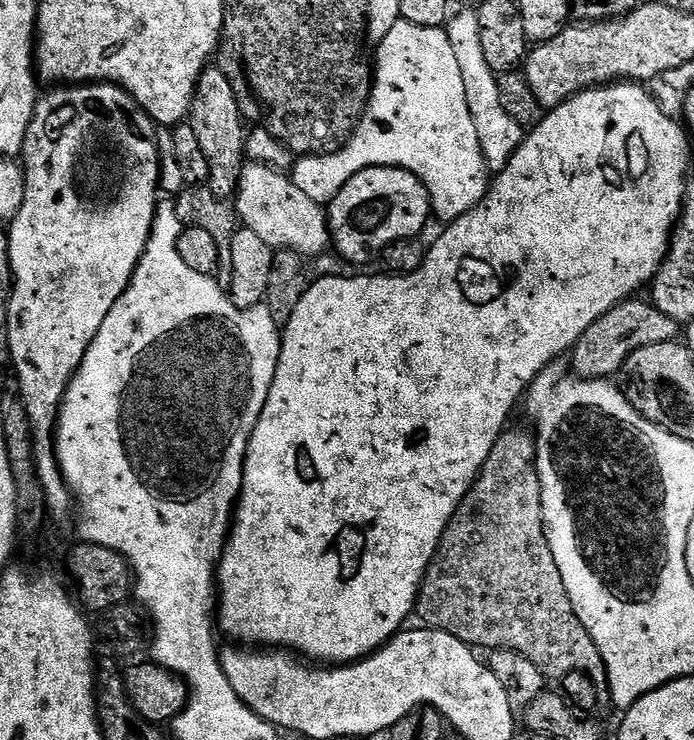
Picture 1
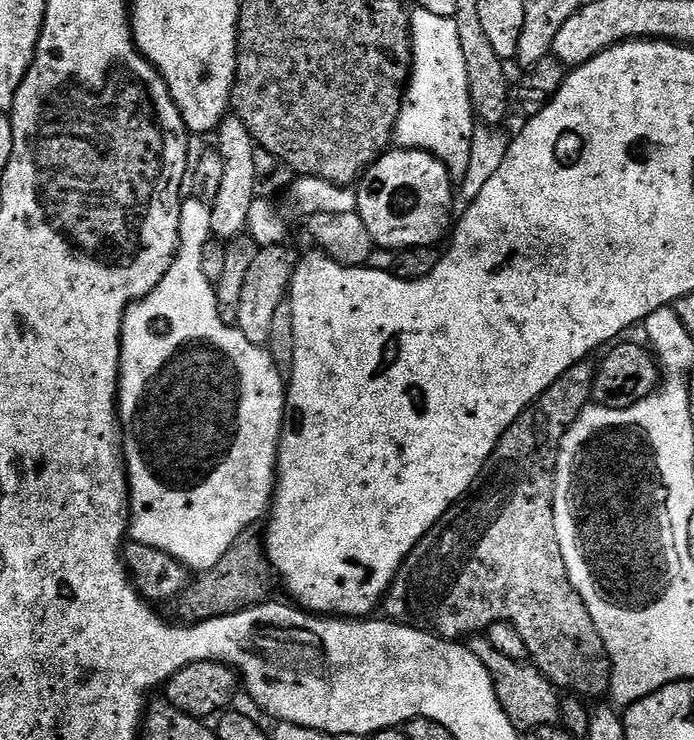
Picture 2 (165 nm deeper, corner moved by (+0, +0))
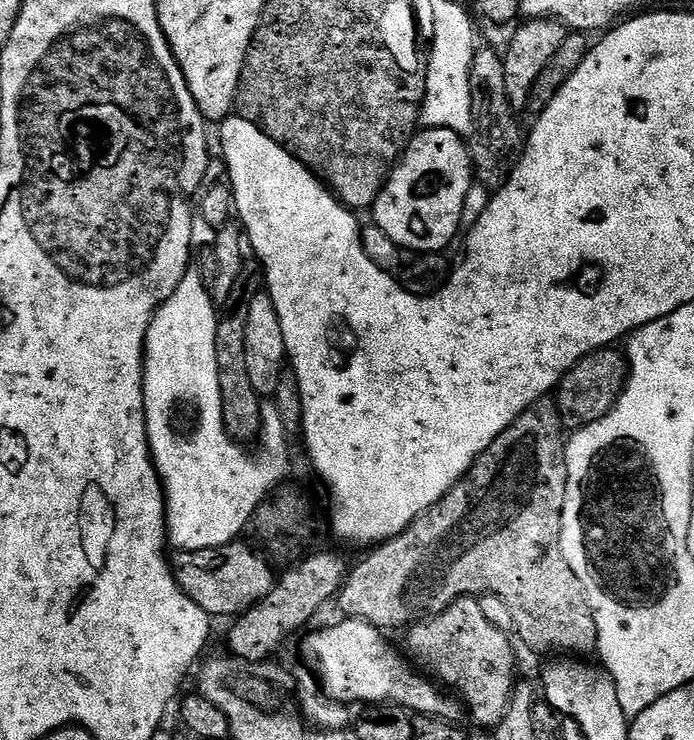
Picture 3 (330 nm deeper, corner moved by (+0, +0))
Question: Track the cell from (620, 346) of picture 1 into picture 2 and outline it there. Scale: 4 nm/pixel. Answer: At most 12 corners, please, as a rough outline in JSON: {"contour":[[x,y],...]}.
{"contour":[[570,366],[502,434],[382,601],[445,640],[513,628],[557,689],[612,663],[566,574]]}

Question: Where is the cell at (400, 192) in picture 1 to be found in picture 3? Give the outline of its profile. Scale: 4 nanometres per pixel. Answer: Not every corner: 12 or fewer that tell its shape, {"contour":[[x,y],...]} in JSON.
{"contour":[[424,128],[370,209],[409,253],[445,251],[474,183],[465,137]]}

